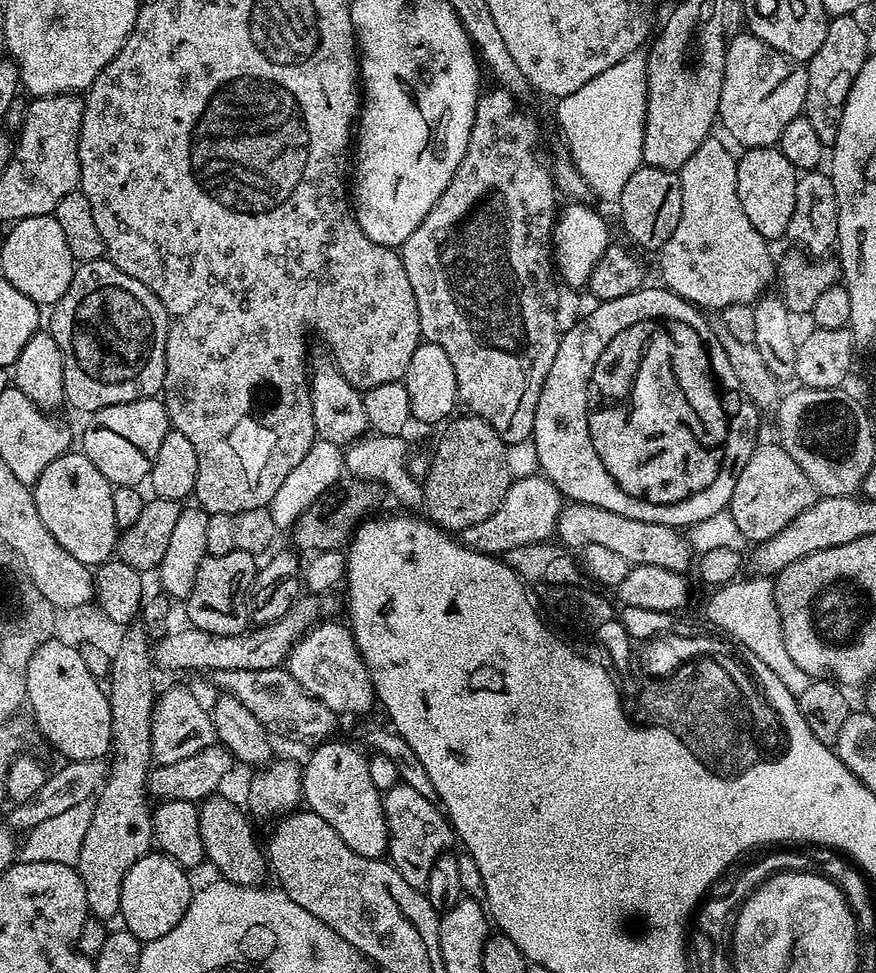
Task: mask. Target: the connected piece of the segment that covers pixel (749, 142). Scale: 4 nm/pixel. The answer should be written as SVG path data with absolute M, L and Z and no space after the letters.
M736 34L727 41L724 49L724 77L720 91L719 123L724 123L724 128L737 140L744 144L745 149L767 148L779 141L786 122L795 116L801 115L806 102L806 82L808 81L807 67L799 60L792 60L774 50L766 42L751 34Z

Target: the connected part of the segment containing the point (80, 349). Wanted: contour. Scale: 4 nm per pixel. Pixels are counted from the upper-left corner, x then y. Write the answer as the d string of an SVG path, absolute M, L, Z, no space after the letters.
M105 258L95 260L89 264L80 264L73 271L72 281L66 290L66 294L62 294L62 298L54 305L51 312L52 325L50 325L50 331L64 355L64 396L69 405L72 403L78 411L84 412L83 414L91 414L106 406L125 404L135 400L147 400L155 397L163 389L164 351L166 350L166 334L168 333L168 315L164 313L164 307L160 304L158 297L149 288L142 286L142 282L130 278L130 274L115 268L111 260Z

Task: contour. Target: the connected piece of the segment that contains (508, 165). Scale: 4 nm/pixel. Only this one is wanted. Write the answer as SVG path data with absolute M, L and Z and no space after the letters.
M492 86L485 91L476 102L474 126L470 130L470 142L458 170L453 174L450 186L438 198L438 202L426 214L426 218L406 238L402 245L402 255L406 274L410 278L410 286L414 286L414 298L418 302L420 315L420 335L427 343L442 346L454 366L456 394L461 405L464 404L469 413L484 419L497 432L506 445L529 439L534 426L534 414L538 410L538 398L542 394L542 386L546 382L546 374L550 374L550 366L554 366L554 354L558 354L561 334L555 328L555 302L558 287L554 275L554 249L552 246L552 230L558 215L556 208L557 193L552 187L552 174L547 167L540 165L536 157L536 124L516 105L517 97L505 88Z

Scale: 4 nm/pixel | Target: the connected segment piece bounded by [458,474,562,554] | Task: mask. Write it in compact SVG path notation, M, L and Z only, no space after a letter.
M537 474L521 480L513 479L498 508L485 521L460 530L458 539L465 548L489 554L503 554L523 544L539 544L555 533L561 507L561 494L547 476Z

